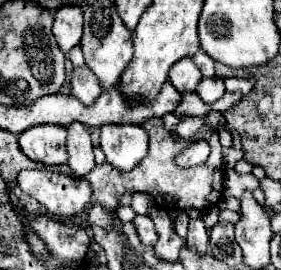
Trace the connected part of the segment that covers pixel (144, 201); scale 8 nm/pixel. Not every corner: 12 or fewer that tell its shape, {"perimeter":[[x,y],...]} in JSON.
{"perimeter":[[141,192],[133,194],[131,208],[135,214],[147,214],[151,198]]}

